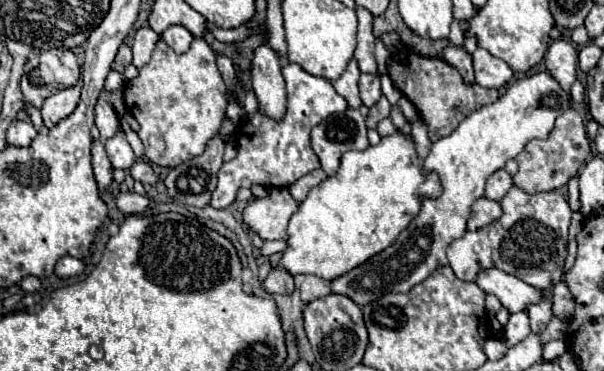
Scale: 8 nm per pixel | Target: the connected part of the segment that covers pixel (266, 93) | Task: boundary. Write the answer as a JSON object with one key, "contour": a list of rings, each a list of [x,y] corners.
{"contour":[[[263,45],[255,51],[251,83],[259,101],[259,111],[273,121],[283,119],[283,113],[287,109],[287,93],[281,75],[281,59],[269,45]]]}

